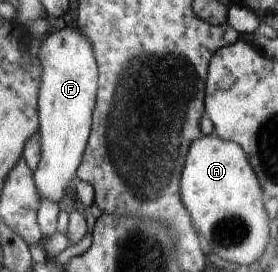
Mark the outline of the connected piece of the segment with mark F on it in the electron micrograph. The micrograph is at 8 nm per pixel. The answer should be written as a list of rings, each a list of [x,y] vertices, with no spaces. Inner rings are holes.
[[[69,25],[61,31],[50,30],[41,43],[37,57],[42,65],[38,91],[39,141],[42,148],[33,177],[39,201],[51,200],[57,204],[75,179],[83,159],[97,95],[98,67],[90,41]]]

